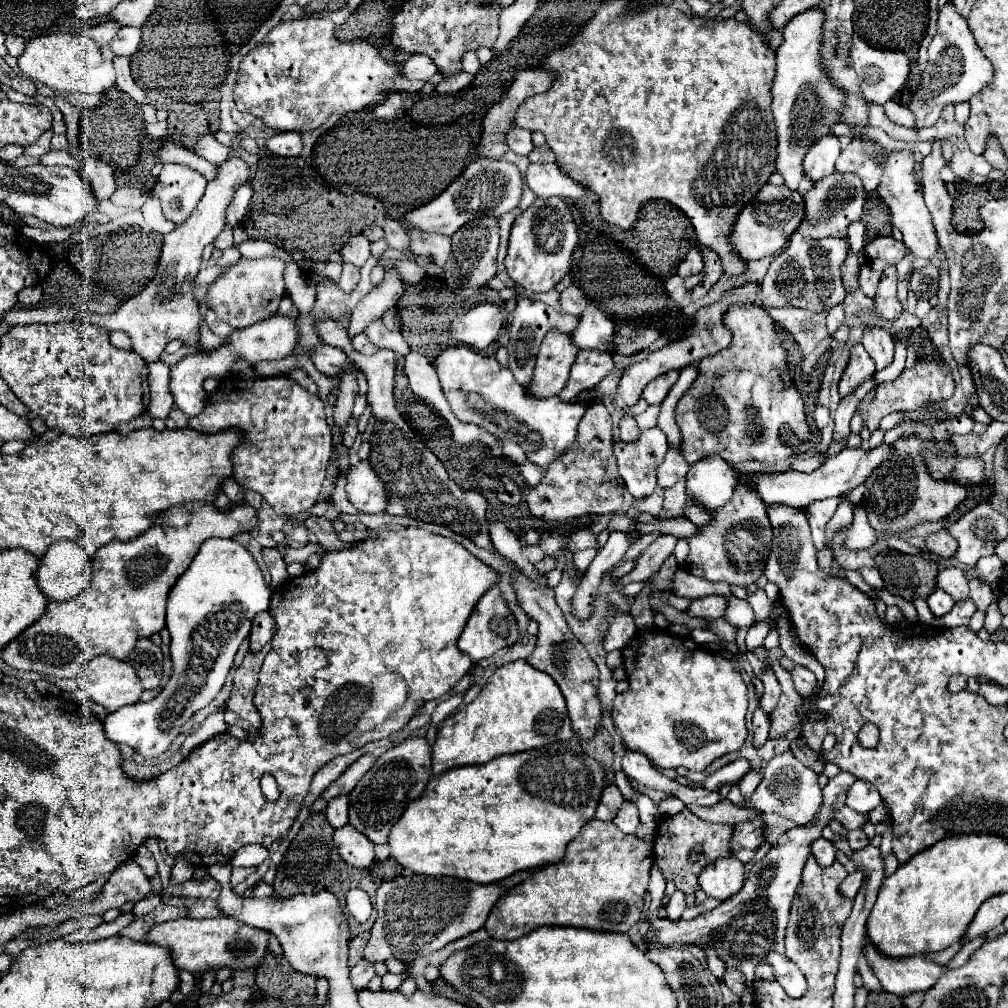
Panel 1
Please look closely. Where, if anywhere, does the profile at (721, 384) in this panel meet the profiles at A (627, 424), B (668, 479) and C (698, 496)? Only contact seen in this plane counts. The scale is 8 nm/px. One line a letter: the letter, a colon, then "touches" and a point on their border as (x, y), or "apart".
A: apart
B: touches (684, 458)
C: touches (714, 455)

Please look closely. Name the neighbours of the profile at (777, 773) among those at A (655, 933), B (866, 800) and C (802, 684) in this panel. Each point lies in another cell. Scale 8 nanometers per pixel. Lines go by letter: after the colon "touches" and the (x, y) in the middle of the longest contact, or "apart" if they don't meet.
A: touches (819, 812)
B: apart
C: apart

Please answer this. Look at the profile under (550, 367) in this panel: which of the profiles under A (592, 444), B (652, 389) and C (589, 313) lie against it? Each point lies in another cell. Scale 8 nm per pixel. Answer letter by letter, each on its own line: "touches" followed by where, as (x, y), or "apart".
A: apart
B: apart
C: touches (572, 342)

